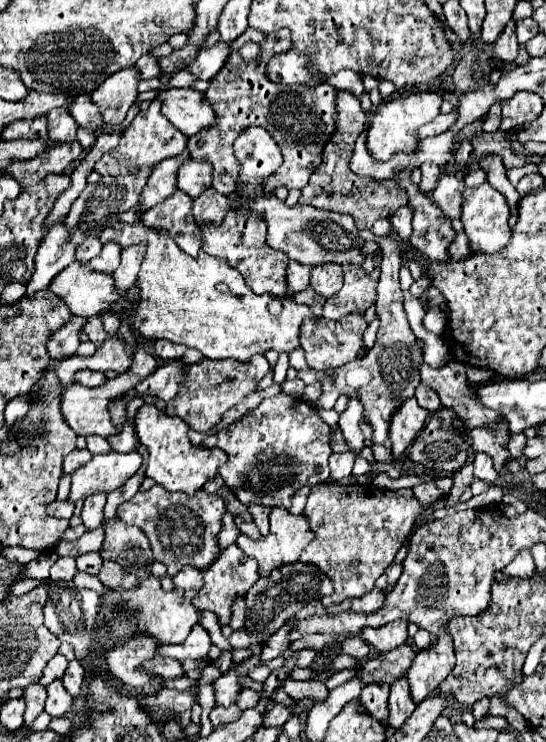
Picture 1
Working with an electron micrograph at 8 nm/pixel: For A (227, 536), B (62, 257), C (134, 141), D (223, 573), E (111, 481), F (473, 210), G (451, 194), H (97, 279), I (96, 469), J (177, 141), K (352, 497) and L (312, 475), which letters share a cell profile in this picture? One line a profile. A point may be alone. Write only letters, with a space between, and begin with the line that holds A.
A
B
C J
D
E I
F
G
H
K
L

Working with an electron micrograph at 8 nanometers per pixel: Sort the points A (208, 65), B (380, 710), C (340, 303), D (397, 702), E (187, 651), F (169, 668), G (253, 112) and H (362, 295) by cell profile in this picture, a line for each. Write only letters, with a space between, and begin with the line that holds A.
A
B
C H
D
E
F
G

